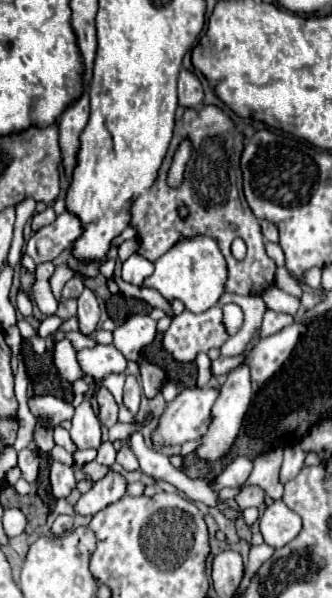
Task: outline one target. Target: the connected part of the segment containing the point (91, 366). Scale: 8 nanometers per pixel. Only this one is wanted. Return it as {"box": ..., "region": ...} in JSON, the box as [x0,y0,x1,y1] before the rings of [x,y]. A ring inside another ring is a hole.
{"box":[76,343,126,381],"region":[[[96,343],[94,347],[78,351],[76,357],[82,369],[98,381],[102,381],[110,373],[122,373],[126,369],[126,359],[114,345]]]}

